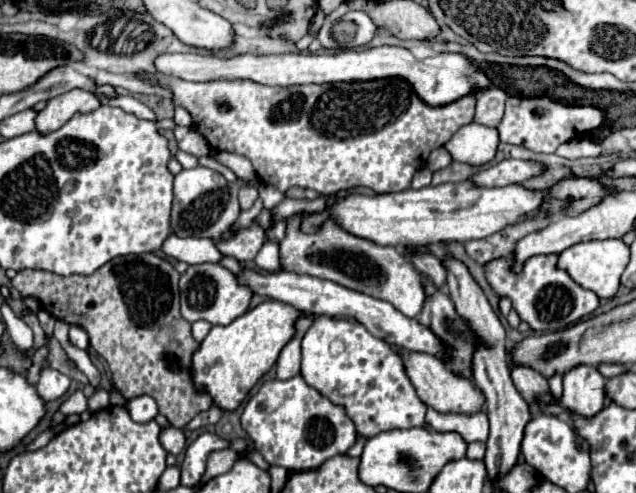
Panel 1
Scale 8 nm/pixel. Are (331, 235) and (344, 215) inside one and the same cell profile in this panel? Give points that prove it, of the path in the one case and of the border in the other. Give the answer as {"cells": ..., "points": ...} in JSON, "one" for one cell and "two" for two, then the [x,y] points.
{"cells":"two","points":[[312,233],[320,230],[326,222],[332,221],[338,223],[339,227],[344,228],[344,230],[351,232],[351,235],[355,235]]}

